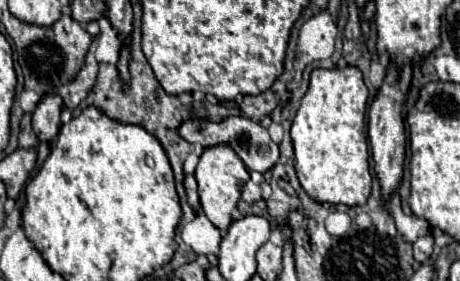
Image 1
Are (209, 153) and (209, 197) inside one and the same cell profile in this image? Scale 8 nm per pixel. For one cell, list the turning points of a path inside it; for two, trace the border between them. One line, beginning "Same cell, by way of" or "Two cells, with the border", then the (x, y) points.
Same cell, by way of (211, 180), (211, 192)

